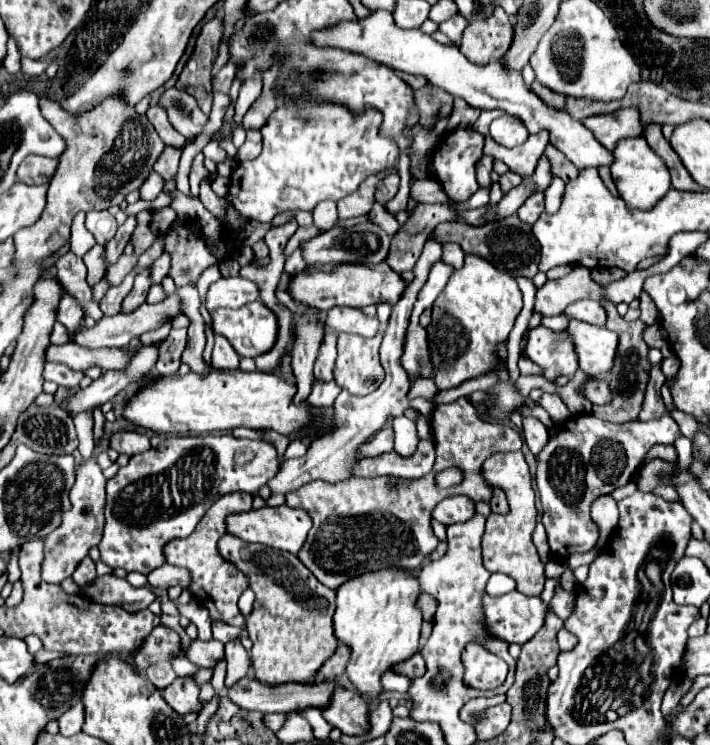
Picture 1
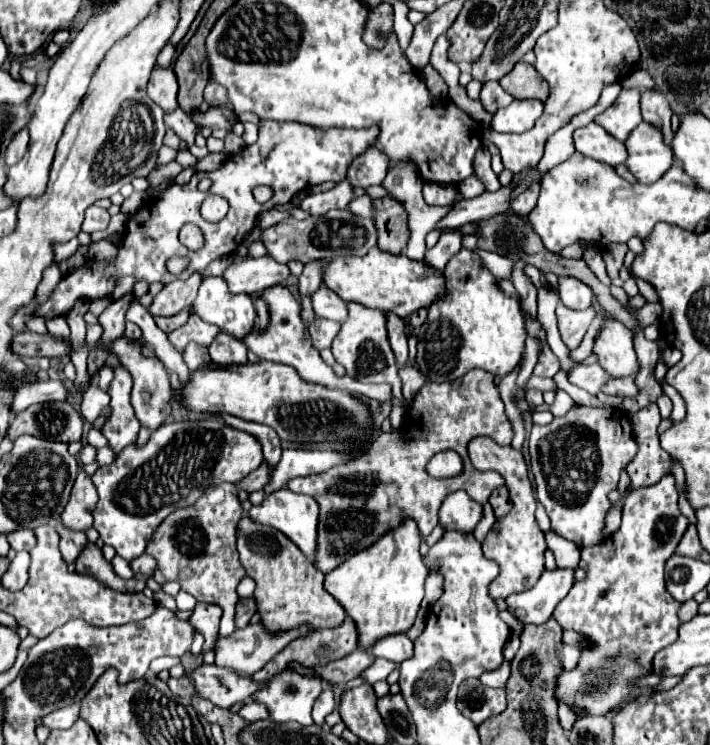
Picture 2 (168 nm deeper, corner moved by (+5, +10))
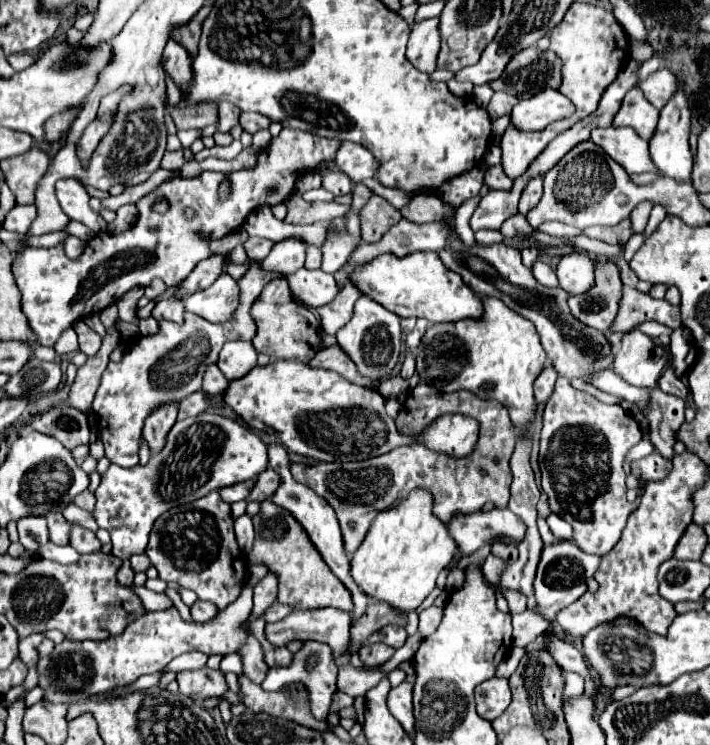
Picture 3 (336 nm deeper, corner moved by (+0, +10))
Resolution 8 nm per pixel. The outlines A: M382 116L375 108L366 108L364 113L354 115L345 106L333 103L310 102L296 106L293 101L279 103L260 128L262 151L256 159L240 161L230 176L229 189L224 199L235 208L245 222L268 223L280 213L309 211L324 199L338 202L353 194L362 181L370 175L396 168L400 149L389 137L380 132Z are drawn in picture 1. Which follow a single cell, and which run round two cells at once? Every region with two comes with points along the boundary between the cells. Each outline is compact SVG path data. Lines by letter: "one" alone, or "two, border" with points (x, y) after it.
A: one

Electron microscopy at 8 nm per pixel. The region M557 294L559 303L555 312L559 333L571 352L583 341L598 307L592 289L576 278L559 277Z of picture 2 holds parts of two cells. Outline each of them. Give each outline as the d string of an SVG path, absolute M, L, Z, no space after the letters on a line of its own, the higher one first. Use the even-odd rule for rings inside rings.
M559 277L557 294L559 302L576 311L583 311L596 305L592 289L576 278Z
M559 302L555 312L562 341L566 344L569 352L574 351L583 341L583 337L592 324L592 320L597 315L598 307L593 305L589 309L576 311Z

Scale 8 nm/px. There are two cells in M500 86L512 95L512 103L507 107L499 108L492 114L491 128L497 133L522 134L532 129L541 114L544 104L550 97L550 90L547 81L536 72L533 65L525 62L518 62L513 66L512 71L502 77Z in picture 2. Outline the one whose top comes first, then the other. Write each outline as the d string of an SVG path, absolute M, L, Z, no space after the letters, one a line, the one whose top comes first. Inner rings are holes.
M518 62L499 83L513 100L539 100L545 104L550 97L547 81L529 63Z
M512 100L507 107L492 114L491 128L497 133L522 134L532 129L541 114L544 104L539 100Z

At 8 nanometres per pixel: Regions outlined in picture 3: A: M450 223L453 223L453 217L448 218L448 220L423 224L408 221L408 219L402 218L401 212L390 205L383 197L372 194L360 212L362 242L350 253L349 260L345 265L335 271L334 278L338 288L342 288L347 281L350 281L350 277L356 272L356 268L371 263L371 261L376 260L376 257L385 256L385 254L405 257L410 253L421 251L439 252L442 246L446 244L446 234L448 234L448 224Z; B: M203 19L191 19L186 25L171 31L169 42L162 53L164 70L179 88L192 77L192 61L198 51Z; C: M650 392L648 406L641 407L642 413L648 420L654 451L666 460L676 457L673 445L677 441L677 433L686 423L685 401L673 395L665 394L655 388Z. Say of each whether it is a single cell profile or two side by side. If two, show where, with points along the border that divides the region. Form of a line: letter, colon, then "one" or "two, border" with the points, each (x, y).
A: two, border (402, 218), (376, 241), (362, 242)
B: two, border (170, 38), (179, 41), (193, 56)
C: one

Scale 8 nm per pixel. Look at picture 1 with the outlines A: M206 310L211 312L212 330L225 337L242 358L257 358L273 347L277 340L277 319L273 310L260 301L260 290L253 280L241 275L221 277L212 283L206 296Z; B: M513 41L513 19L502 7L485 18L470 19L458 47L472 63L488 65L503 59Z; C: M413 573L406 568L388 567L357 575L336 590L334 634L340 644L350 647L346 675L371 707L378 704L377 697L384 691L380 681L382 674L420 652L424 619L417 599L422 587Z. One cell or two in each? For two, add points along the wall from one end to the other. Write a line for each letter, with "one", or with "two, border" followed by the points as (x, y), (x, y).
A: two, border (259, 300), (252, 300), (235, 309), (217, 307), (211, 312)
B: one
C: one

